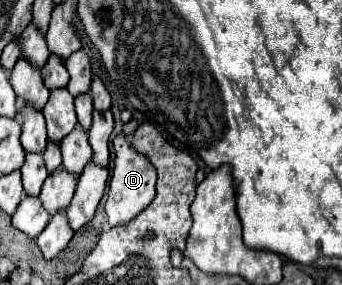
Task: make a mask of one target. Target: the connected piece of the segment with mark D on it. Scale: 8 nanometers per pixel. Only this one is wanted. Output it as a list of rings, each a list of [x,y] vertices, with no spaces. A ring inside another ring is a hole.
[[[125,134],[115,136],[113,148],[115,148],[115,168],[113,168],[113,176],[111,176],[111,184],[109,184],[109,198],[107,198],[105,210],[107,210],[109,224],[117,226],[117,224],[123,224],[123,222],[135,218],[135,214],[139,214],[143,208],[147,208],[151,204],[151,200],[155,198],[157,172],[155,172],[155,166],[151,164],[151,160],[145,154],[137,152]]]

